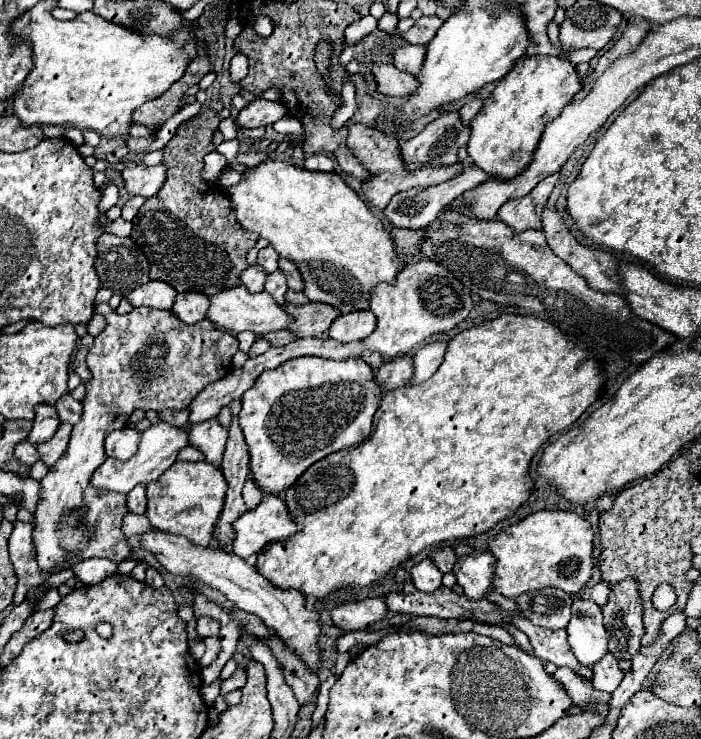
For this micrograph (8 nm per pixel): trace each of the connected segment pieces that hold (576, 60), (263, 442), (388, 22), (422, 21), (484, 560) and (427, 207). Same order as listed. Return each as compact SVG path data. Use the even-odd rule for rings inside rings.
M592 48L567 50L566 52L570 55L569 61L574 65L589 62L589 60L591 60L598 54L598 51Z
M300 357L286 361L274 371L264 371L260 379L242 397L242 411L238 423L246 437L250 451L250 471L254 483L268 495L280 495L290 489L298 477L316 461L336 453L344 447L362 443L372 431L372 417L378 409L380 389L376 389L376 375L366 365L366 389L364 389L364 361L350 357L346 361L332 361L322 357ZM322 385L354 385L356 389L318 389Z
M385 12L378 20L377 28L385 31L389 35L395 35L397 31L398 17L396 14Z
M436 15L434 17L420 17L412 29L408 29L406 33L402 35L404 41L408 43L414 43L414 45L428 45L432 41L432 37L436 35L436 31L440 29L444 21L438 19Z
M476 549L472 555L458 557L454 565L454 575L468 599L484 599L484 595L492 591L490 585L494 567L496 559L492 557L490 551Z
M468 165L468 169L464 169L464 173L456 173L456 177L452 177L452 181L440 183L436 187L428 187L428 189L408 189L408 191L400 191L392 197L392 201L388 203L388 207L384 209L384 215L392 221L392 225L396 227L406 227L406 229L420 229L426 227L428 223L432 223L438 213L452 201L456 199L460 193L474 189L478 185L482 185L484 181L488 181L490 173L484 173L482 169L478 169L476 165Z

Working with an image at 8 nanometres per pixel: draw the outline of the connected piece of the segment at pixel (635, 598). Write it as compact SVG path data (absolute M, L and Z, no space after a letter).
M624 579L620 585L614 585L602 611L610 653L618 659L632 659L638 653L640 639L644 635L642 605L636 581Z

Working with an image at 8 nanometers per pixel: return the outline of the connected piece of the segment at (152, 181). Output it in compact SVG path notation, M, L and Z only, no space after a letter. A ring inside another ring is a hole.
M132 161L124 163L122 179L124 179L124 189L128 195L140 195L140 197L152 197L158 193L158 189L164 183L166 167L156 165L156 167L144 167Z

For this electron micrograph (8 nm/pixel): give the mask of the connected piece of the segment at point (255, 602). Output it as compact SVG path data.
M144 533L142 545L148 549L160 565L178 577L192 577L194 581L200 581L202 585L210 585L212 589L218 589L242 611L258 615L266 627L274 629L276 635L282 639L286 647L298 653L298 657L308 665L312 673L320 669L320 617L316 611L308 611L304 605L304 597L296 589L280 589L272 585L266 577L262 577L256 567L250 567L244 559L236 557L234 553L226 553L220 547L198 547L192 545L186 537L178 537L172 533Z

